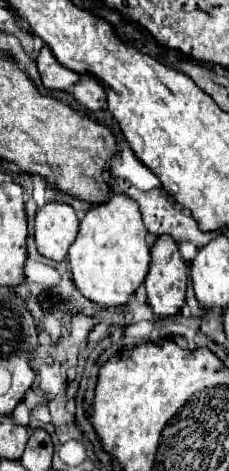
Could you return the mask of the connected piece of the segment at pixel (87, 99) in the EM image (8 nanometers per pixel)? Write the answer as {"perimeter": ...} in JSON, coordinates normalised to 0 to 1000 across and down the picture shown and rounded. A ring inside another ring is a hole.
{"perimeter":[[[358,166],[323,183],[314,204],[358,225],[376,225],[384,234],[445,234],[463,225],[463,195],[454,195],[454,187],[437,183],[428,170],[402,170],[402,166]]]}

